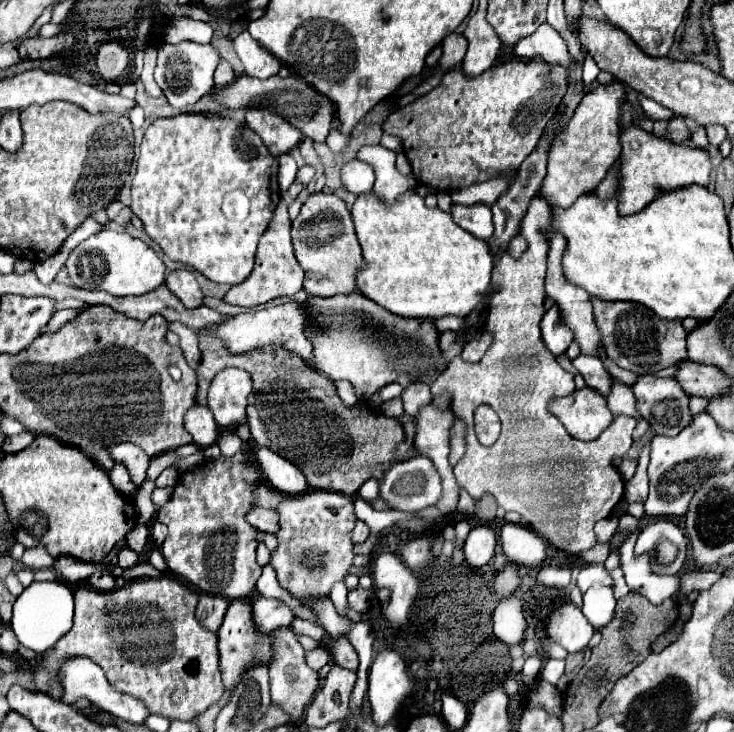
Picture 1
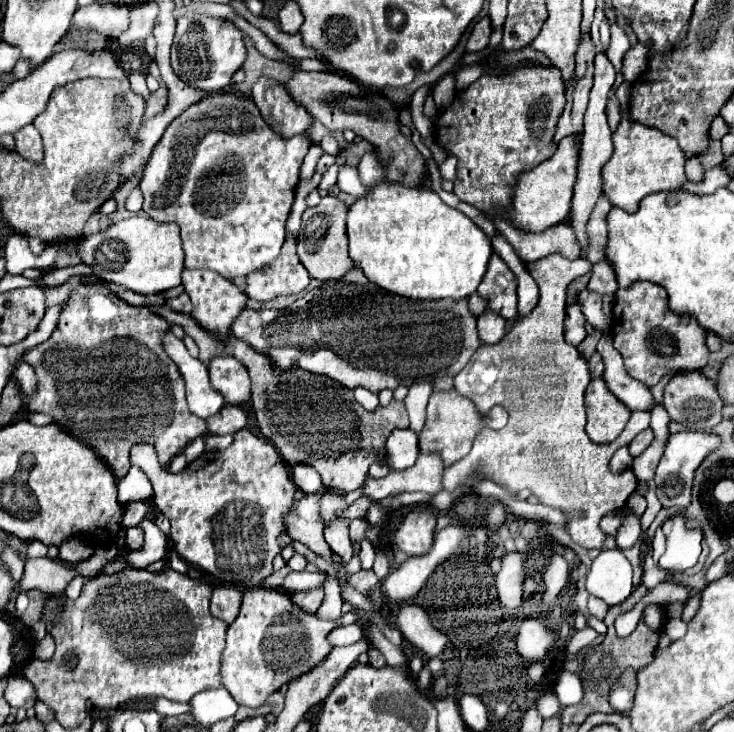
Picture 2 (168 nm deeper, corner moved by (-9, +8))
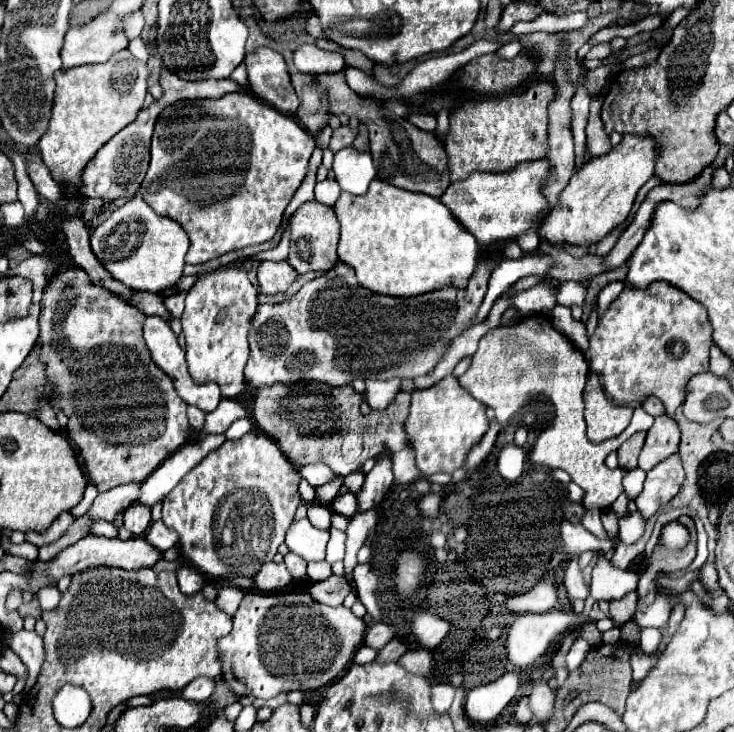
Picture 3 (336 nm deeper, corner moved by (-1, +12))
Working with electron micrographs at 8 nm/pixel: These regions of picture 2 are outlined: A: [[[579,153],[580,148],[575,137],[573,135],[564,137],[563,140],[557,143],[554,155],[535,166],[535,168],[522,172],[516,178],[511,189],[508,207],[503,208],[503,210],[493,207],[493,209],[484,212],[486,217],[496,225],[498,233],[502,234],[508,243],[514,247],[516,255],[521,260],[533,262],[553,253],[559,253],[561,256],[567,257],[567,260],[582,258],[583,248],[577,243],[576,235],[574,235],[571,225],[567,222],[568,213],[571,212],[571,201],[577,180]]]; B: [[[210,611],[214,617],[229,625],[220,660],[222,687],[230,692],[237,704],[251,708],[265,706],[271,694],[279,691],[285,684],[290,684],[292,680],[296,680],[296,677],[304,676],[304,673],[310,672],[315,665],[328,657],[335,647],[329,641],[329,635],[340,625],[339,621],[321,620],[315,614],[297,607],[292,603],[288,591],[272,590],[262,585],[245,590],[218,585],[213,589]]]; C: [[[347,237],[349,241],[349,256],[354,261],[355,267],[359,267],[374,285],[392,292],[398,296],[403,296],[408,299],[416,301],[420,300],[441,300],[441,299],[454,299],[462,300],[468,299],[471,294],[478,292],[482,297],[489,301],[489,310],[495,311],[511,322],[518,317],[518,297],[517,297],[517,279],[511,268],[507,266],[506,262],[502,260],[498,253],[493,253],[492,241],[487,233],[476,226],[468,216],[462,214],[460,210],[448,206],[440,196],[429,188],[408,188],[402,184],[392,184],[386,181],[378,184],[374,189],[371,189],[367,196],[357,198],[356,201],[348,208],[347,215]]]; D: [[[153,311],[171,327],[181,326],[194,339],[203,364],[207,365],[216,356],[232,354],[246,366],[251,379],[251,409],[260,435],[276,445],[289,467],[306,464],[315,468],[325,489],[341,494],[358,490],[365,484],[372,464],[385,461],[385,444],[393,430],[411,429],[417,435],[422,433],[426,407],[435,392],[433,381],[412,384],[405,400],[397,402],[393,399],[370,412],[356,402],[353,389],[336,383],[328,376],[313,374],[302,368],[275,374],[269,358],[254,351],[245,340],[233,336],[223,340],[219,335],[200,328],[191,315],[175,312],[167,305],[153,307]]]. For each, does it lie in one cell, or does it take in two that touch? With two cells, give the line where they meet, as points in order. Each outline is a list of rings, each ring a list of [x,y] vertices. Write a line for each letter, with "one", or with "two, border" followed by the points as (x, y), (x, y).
A: two, border (493, 221), (501, 216), (511, 225), (530, 232), (543, 231), (556, 223), (566, 222)
B: two, border (244, 590), (239, 611), (229, 625)
C: two, border (493, 253), (476, 288), (477, 291)
D: two, border (403, 401), (408, 414), (409, 428)

